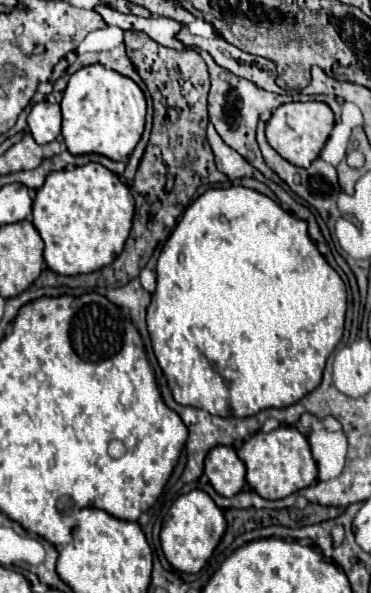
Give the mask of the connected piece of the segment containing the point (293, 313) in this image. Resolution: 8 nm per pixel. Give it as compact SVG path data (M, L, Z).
M232 186L226 190L206 190L200 198L196 198L188 206L182 220L178 222L168 242L164 244L156 264L156 276L158 276L158 286L148 306L148 332L152 338L156 360L178 404L202 408L216 416L246 418L258 414L264 408L288 408L320 384L326 360L342 338L344 312L346 312L346 286L338 276L338 272L330 268L330 264L322 258L314 242L310 240L306 222L282 210L274 200L244 186Z

